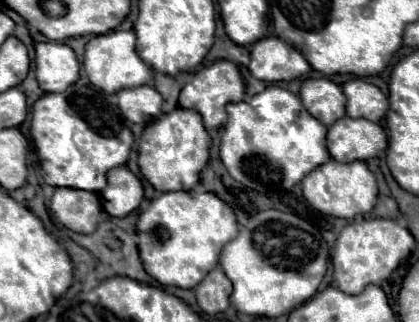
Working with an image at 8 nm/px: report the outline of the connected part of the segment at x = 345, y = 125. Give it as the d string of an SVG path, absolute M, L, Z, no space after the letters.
M345 115L329 127L327 149L337 161L367 161L387 149L387 135L379 123Z

